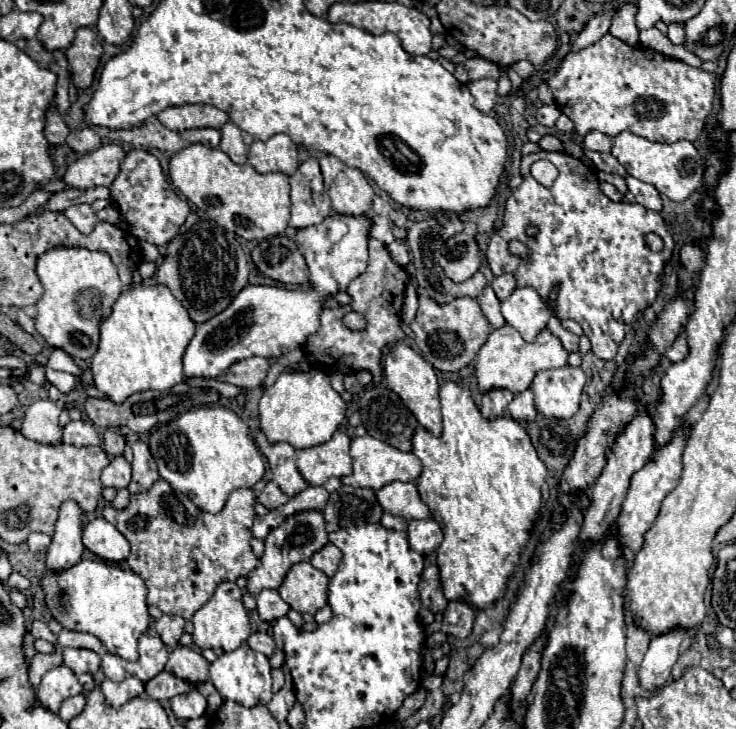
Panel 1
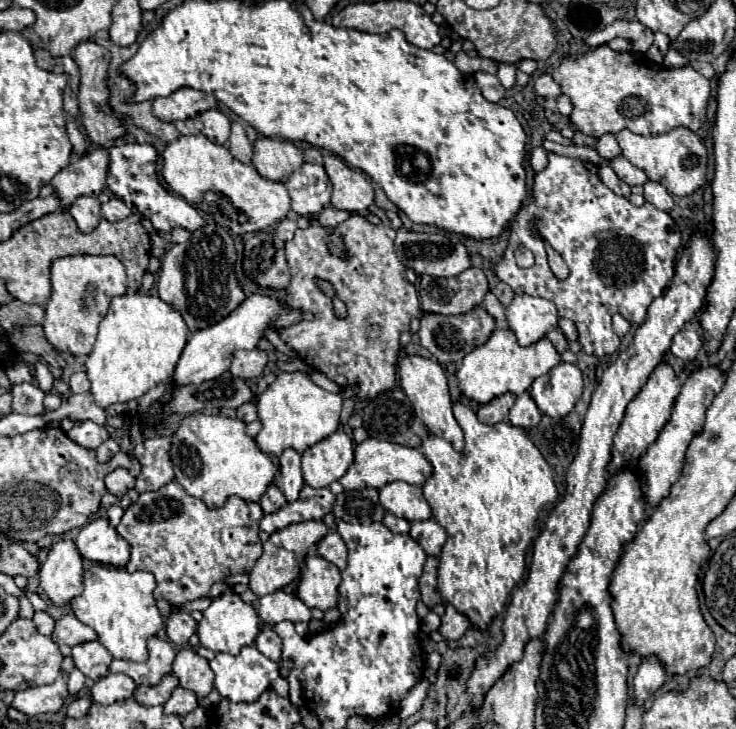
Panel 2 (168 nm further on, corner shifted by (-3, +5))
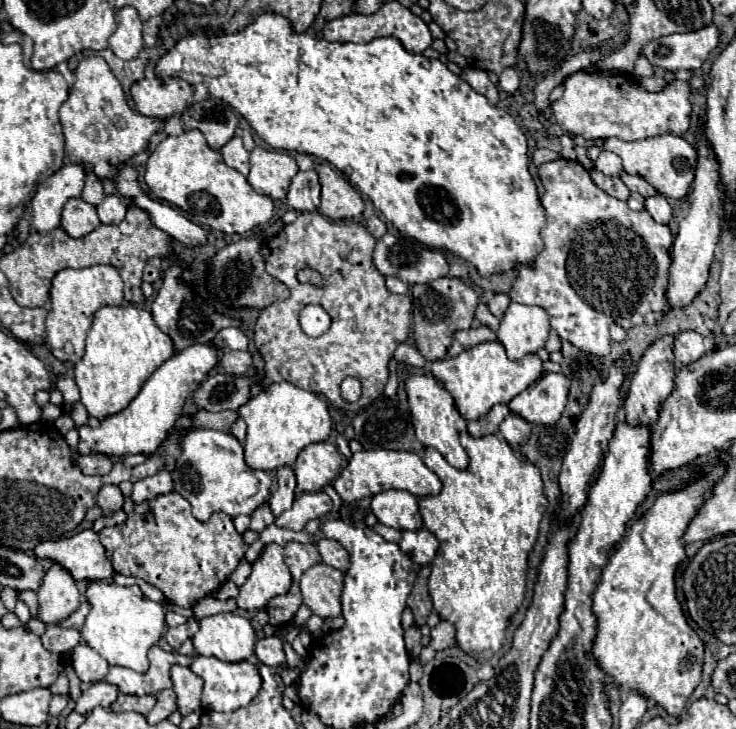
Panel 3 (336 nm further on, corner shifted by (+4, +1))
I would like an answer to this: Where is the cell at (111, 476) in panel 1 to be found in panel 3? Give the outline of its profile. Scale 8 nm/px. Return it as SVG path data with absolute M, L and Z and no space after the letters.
M108 484L108 486L100 488L100 492L98 492L98 506L100 506L104 516L112 516L114 512L122 510L122 504L124 504L124 496L122 496L118 486Z

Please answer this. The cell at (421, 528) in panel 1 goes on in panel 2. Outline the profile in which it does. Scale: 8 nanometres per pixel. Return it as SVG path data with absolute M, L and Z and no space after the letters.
M429 518L429 520L411 522L411 532L409 532L409 536L411 536L427 554L439 556L441 546L445 544L447 532L437 524L435 518Z

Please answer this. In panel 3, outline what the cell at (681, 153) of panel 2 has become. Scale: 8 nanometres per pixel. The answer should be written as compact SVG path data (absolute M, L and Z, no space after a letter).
M672 134L652 136L652 138L644 138L644 140L636 140L636 142L608 138L608 140L604 140L602 150L618 154L622 158L624 170L628 174L642 176L648 184L652 184L666 198L684 198L692 186L694 170L696 170L696 150L684 138L678 138Z

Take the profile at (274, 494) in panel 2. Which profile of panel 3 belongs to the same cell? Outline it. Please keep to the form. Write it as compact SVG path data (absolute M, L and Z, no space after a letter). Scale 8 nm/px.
M262 504L260 508L256 508L250 518L252 518L250 530L254 530L254 532L262 532L266 526L270 526L274 522L274 516L272 516L268 504Z

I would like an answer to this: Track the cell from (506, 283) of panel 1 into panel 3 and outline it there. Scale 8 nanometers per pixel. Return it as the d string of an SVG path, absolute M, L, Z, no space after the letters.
M494 294L490 298L490 302L488 302L488 308L490 308L490 312L496 318L502 318L504 312L506 312L506 308L508 308L508 304L510 304L510 296L506 296L506 294Z

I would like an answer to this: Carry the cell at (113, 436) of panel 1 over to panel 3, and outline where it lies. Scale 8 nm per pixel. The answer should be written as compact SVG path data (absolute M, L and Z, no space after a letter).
M88 454L78 458L78 466L84 474L108 474L112 468L112 460L104 454Z

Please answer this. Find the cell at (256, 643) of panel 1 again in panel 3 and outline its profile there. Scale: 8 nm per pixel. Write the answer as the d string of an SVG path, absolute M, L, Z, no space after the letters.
M278 636L260 638L256 642L256 658L266 666L282 666L286 662L286 654L282 646L284 646L282 638Z

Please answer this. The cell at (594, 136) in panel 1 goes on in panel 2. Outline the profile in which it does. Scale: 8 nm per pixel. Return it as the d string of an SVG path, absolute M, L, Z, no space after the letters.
M603 134L601 138L597 138L595 146L597 146L597 152L601 154L601 158L605 158L605 160L613 160L615 156L621 154L615 134Z

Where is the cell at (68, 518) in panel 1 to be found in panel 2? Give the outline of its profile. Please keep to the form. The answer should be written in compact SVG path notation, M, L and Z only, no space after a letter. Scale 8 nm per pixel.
M61 540L51 546L45 562L39 568L41 588L57 606L69 604L79 592L83 592L83 558L73 540Z

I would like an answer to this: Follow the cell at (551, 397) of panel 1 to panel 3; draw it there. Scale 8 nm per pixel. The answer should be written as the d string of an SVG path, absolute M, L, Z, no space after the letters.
M544 374L524 392L510 400L508 408L530 424L554 424L568 398L568 378L564 374Z

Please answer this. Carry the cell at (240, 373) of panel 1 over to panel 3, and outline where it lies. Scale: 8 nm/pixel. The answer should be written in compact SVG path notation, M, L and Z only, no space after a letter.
M226 350L222 354L222 366L228 374L234 374L234 376L242 376L250 370L252 366L252 358L250 358L250 352L238 352L238 350Z

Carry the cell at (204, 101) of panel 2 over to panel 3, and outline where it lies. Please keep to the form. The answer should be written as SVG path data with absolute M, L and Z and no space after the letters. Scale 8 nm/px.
M142 78L132 84L130 96L136 110L152 118L170 118L184 112L192 102L192 88L182 78Z

